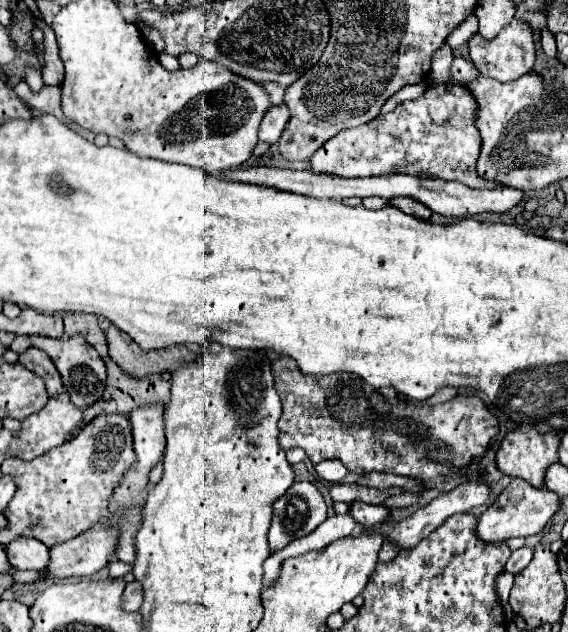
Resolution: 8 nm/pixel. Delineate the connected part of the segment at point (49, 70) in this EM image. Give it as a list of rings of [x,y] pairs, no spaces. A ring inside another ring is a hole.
[[[35,18],[35,24],[45,34],[45,40],[43,40],[43,44],[45,44],[45,50],[43,50],[43,56],[45,56],[43,82],[49,84],[49,86],[61,86],[61,82],[63,82],[63,62],[61,62],[61,56],[59,56],[55,32],[43,20],[39,20],[39,18]]]

